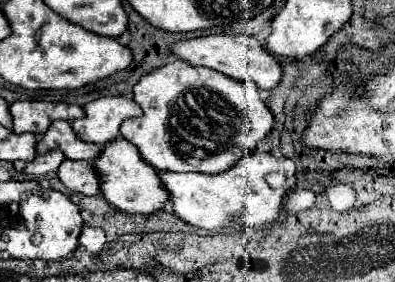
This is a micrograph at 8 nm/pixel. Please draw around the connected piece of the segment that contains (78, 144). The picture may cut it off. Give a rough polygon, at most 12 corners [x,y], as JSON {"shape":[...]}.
{"shape":[[56,120],[36,152],[62,150],[70,160],[92,162],[100,148],[82,142],[66,120]]}

